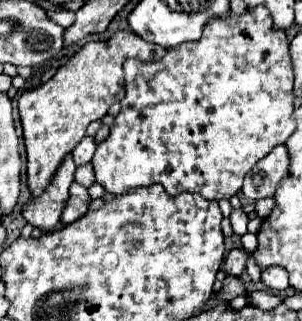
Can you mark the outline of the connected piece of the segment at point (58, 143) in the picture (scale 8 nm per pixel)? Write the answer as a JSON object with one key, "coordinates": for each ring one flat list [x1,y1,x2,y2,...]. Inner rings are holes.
{"coordinates":[[118,31,106,41,86,43,68,63,58,69,48,83,22,93,18,99,18,109,28,151,28,187,34,197,50,185,60,161,72,153,72,149,86,135,86,127,92,121,102,119,108,113,108,107,124,97,122,63,128,57,136,57,140,61,158,61,164,55,164,47,144,41,134,31]]}

